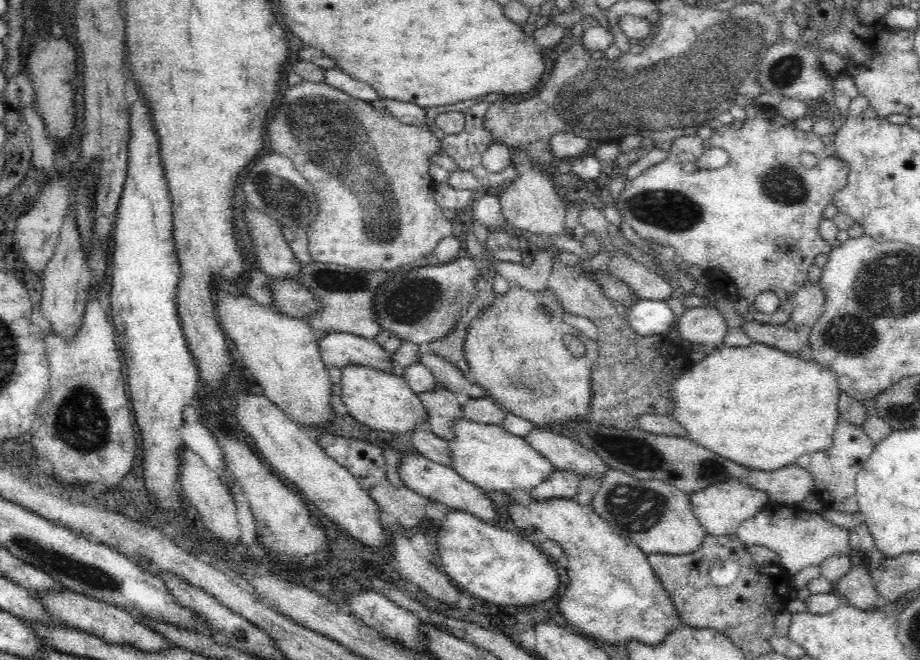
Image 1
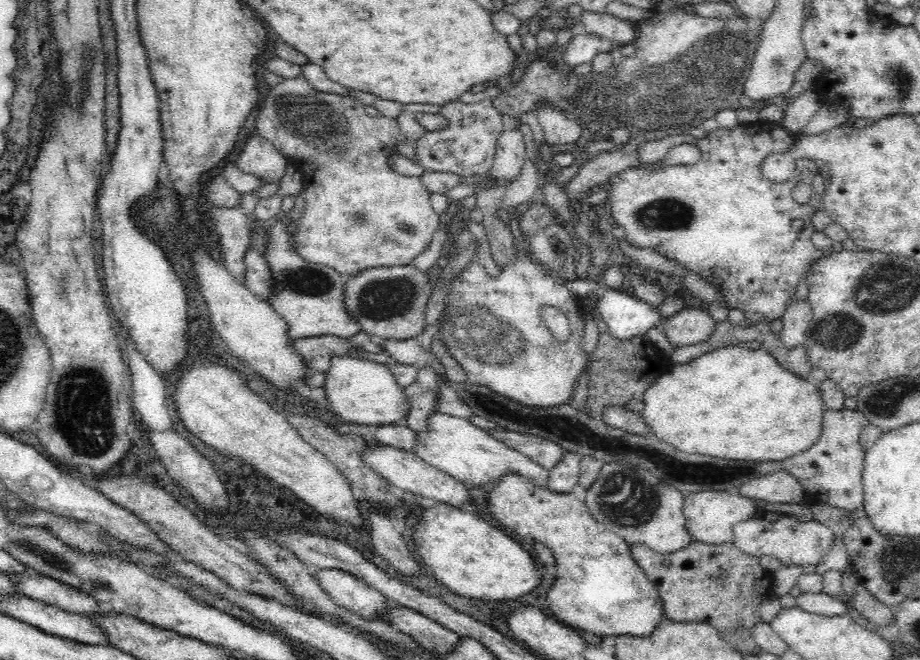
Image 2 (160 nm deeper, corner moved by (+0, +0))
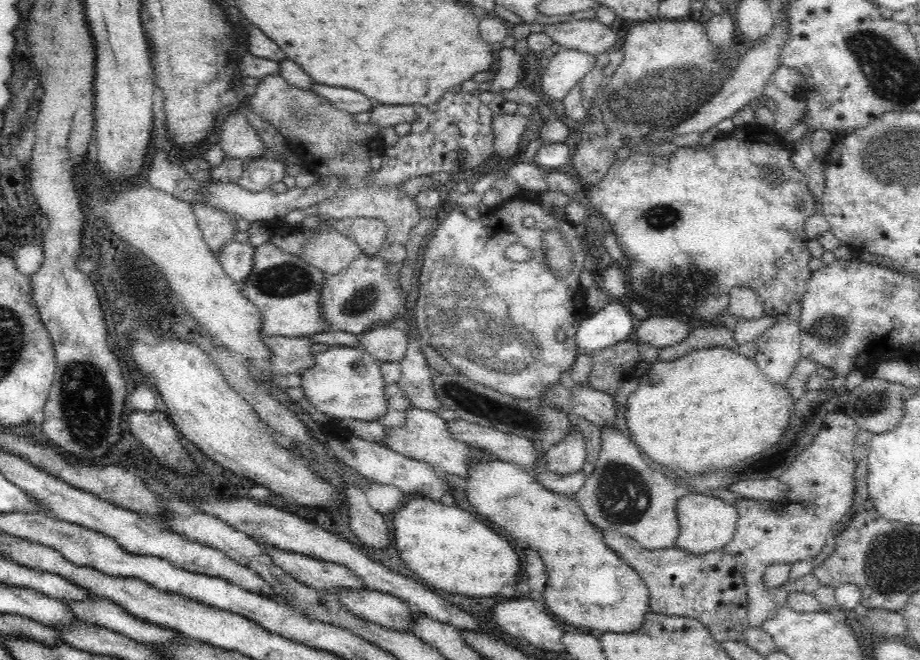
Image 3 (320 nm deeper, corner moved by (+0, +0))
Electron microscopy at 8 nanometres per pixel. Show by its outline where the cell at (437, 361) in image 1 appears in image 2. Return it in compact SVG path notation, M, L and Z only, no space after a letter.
M397 338L377 339L380 347L384 348L389 358L395 360L396 363L409 364L415 367L422 367L424 364L429 364L444 380L444 367L438 362L432 353L426 352L422 347L418 338Z

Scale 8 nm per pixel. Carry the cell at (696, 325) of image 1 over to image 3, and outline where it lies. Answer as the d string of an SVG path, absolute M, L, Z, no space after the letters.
M646 317L634 325L631 338L638 343L663 349L684 340L691 330L688 322L678 318Z

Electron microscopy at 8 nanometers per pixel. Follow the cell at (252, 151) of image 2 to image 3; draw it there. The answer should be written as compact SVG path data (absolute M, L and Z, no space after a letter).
M238 113L224 118L218 130L218 141L222 151L230 158L259 159L264 154L265 144L248 120Z

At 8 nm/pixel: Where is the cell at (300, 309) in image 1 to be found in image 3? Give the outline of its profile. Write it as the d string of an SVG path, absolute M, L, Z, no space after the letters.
M228 242L220 248L220 252L214 252L217 262L222 265L224 273L240 285L246 280L246 274L250 272L253 264L254 247L248 243Z

